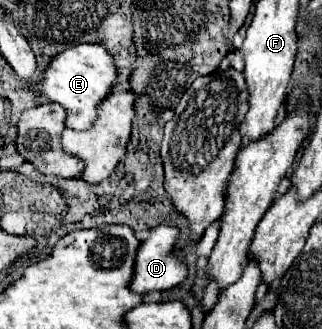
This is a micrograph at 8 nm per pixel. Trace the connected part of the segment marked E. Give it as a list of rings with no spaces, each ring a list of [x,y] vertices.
[[[78,44],[56,54],[48,64],[48,68],[44,70],[42,78],[30,84],[28,90],[38,92],[50,102],[60,104],[66,110],[66,120],[64,120],[66,128],[84,130],[92,126],[96,118],[96,108],[110,94],[114,80],[116,80],[114,56],[110,56],[110,52],[100,44]]]

